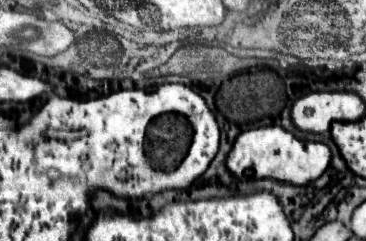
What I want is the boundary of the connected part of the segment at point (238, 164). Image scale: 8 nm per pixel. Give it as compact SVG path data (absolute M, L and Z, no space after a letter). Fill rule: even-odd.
M266 126L242 132L226 158L226 166L236 178L244 178L244 170L250 168L256 178L276 178L280 182L302 186L320 178L328 168L330 158L332 152L324 142L302 142L282 126Z

